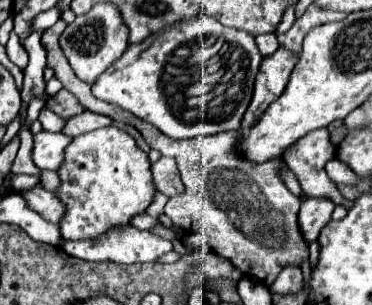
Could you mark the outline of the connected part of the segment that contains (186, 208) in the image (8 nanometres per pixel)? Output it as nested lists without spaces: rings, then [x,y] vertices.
[[[60,19],[50,29],[46,29],[42,37],[42,43],[48,47],[48,67],[54,69],[54,77],[64,85],[64,89],[70,91],[88,111],[136,127],[142,133],[144,141],[150,145],[150,149],[158,149],[162,155],[174,157],[178,161],[178,171],[184,183],[184,191],[182,195],[170,197],[164,207],[164,213],[176,227],[184,229],[186,233],[198,235],[204,243],[210,245],[214,253],[228,259],[236,269],[240,269],[242,275],[256,277],[268,287],[276,281],[284,265],[288,263],[300,265],[302,259],[308,259],[308,245],[302,239],[296,221],[300,199],[292,195],[278,177],[280,173],[278,167],[282,163],[282,157],[276,157],[264,165],[252,165],[250,161],[244,161],[236,151],[236,143],[242,137],[240,131],[182,139],[182,141],[168,139],[156,127],[148,125],[146,121],[140,121],[138,117],[132,117],[132,113],[120,109],[118,105],[96,99],[90,91],[90,85],[74,77],[68,59],[58,47],[58,39],[64,27],[66,23]]]

